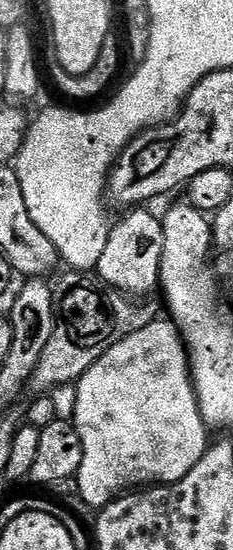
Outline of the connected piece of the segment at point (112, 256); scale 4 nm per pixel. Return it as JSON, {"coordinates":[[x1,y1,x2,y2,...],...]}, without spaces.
{"coordinates":[[131,210,123,221,116,223,105,242,105,254,97,269,100,280,118,292,125,292,132,298,147,296,159,288,161,250,163,249,163,222,158,215,147,210]]}

